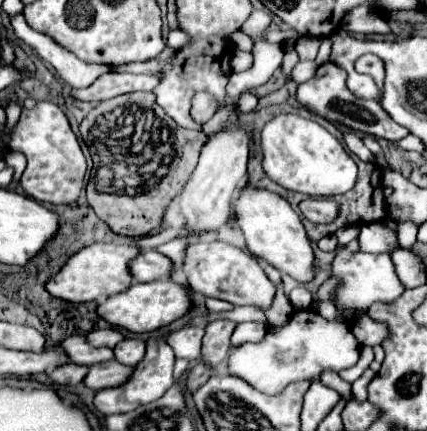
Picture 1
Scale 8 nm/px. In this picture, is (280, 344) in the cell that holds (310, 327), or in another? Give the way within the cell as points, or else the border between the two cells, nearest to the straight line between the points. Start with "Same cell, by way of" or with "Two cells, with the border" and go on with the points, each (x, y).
Same cell, by way of (301, 335)

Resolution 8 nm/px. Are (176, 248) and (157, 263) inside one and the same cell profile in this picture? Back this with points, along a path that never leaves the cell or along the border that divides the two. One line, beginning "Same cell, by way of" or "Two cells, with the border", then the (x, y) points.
Two cells, with the border (157, 249), (160, 253), (162, 253), (162, 255), (165, 255), (167, 258), (171, 259), (171, 262), (173, 262), (174, 267), (177, 270)

